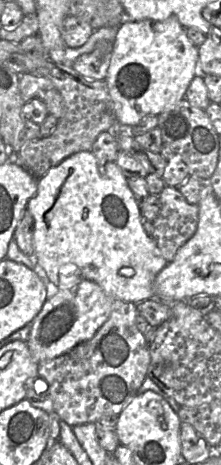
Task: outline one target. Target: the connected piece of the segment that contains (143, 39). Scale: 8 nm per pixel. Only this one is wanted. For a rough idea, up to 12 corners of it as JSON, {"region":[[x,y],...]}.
{"region":[[176,19],[119,26],[105,81],[138,125],[184,99],[198,47]]}

